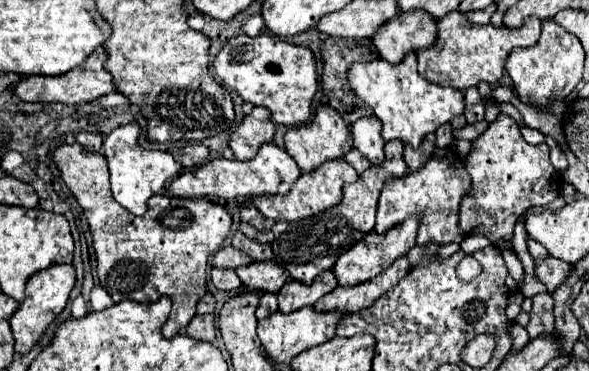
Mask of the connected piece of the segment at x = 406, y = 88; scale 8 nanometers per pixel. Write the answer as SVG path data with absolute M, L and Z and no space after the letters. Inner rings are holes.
M415 53L405 55L405 61L393 65L385 59L373 59L367 63L353 63L347 71L347 81L351 91L367 103L375 117L383 123L381 137L385 141L401 139L405 143L411 143L415 149L423 141L427 133L435 133L437 127L449 123L453 117L463 113L465 101L463 91L453 87L443 87L437 83L427 81L417 71L417 59Z

